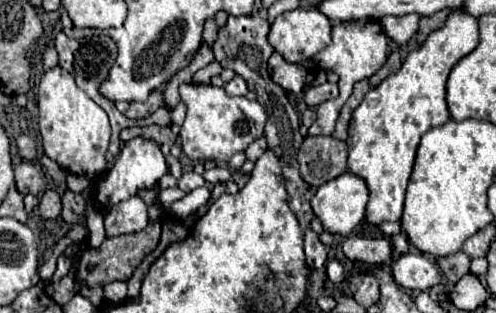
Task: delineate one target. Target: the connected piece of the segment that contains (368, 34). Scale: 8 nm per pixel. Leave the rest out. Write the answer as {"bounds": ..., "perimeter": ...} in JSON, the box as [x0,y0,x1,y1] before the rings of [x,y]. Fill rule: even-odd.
{"bounds":[307,18,387,136],"perimeter":[[[371,18],[367,20],[353,20],[353,22],[337,22],[333,24],[333,42],[321,50],[313,60],[317,62],[317,66],[325,68],[325,70],[333,70],[339,74],[341,82],[339,82],[339,96],[331,102],[325,102],[321,104],[321,114],[317,112],[317,120],[309,126],[307,130],[307,136],[319,136],[319,134],[333,134],[335,130],[335,122],[337,122],[337,116],[343,108],[343,104],[347,102],[347,98],[351,96],[351,90],[353,90],[353,84],[359,82],[359,80],[365,80],[365,78],[371,78],[387,60],[387,36],[383,34],[383,28],[379,24],[373,24]]]}

